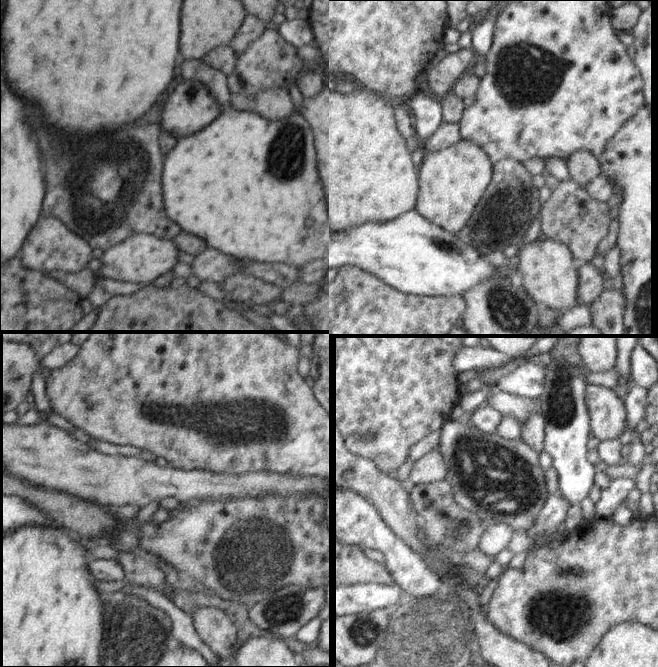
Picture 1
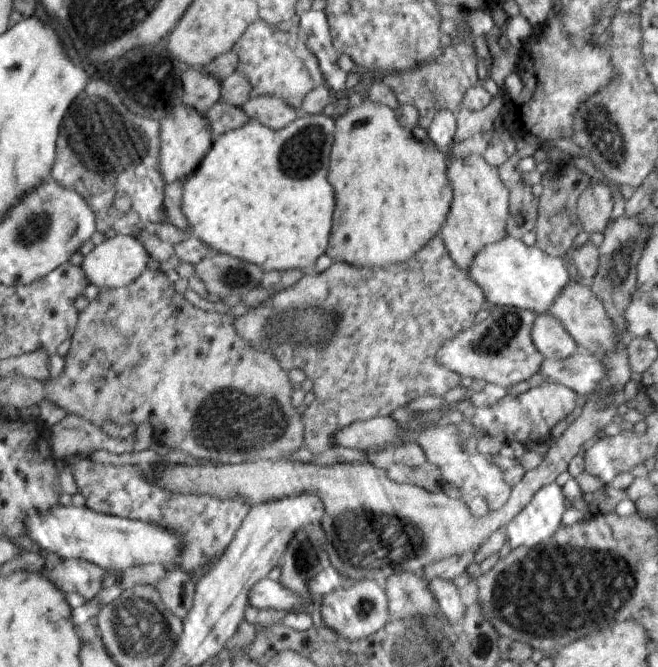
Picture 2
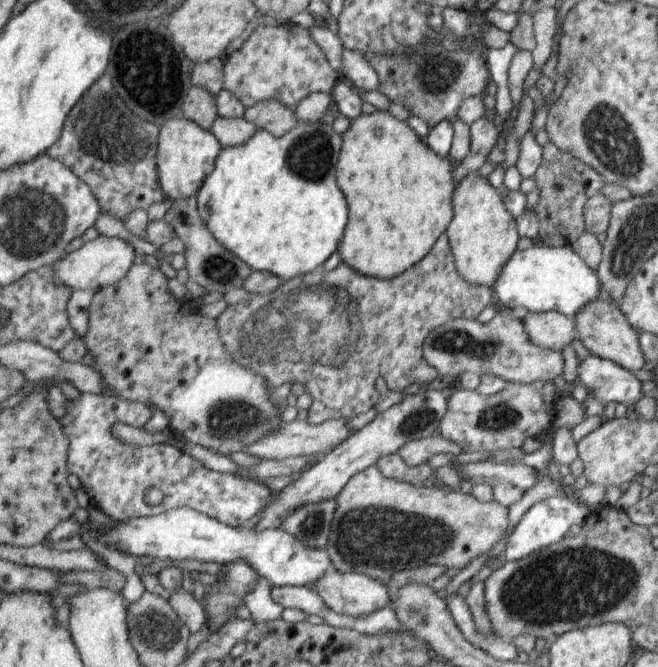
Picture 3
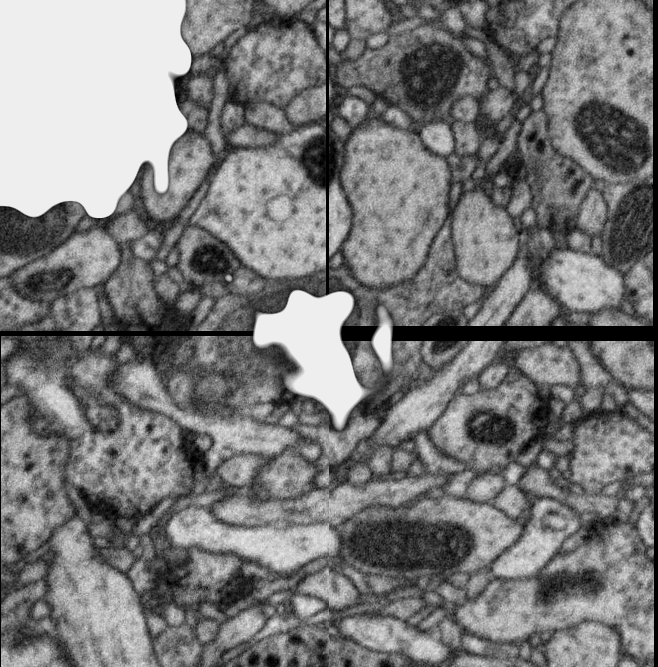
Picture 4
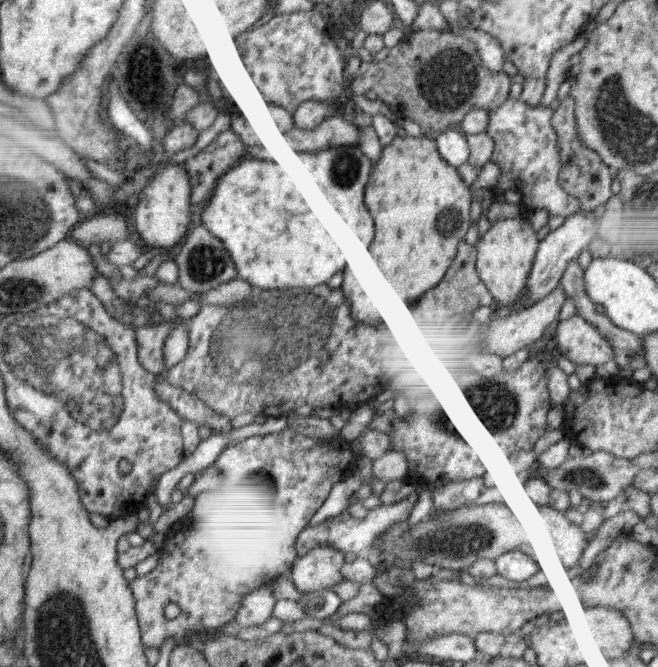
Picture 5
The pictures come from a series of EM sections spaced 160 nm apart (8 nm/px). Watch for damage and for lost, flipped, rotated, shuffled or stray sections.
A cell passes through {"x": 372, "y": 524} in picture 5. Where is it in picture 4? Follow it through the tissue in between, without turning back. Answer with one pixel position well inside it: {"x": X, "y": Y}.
{"x": 284, "y": 549}

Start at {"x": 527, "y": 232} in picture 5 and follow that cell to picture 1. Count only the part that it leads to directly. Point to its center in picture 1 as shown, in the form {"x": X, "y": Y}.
{"x": 451, "y": 181}

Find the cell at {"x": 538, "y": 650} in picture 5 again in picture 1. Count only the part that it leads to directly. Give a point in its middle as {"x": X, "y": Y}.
{"x": 626, "y": 662}

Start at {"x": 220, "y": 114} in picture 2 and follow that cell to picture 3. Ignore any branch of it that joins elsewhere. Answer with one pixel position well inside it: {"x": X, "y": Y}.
{"x": 231, "y": 132}

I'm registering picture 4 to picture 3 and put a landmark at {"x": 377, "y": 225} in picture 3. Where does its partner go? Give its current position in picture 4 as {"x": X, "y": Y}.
{"x": 371, "y": 217}

